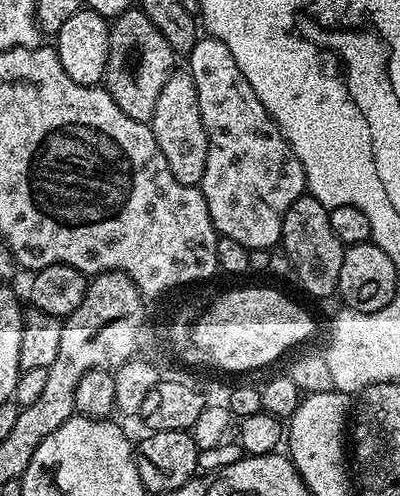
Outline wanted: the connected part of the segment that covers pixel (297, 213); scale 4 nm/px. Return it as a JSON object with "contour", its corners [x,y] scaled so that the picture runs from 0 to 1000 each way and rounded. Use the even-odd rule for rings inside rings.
{"contour":[[[745,397],[733,417],[723,417],[708,444],[703,496],[745,550],[745,573],[758,573],[783,597],[835,593],[845,585],[863,496],[843,482],[843,474],[833,474],[833,458],[823,458],[818,419],[790,397]]]}

